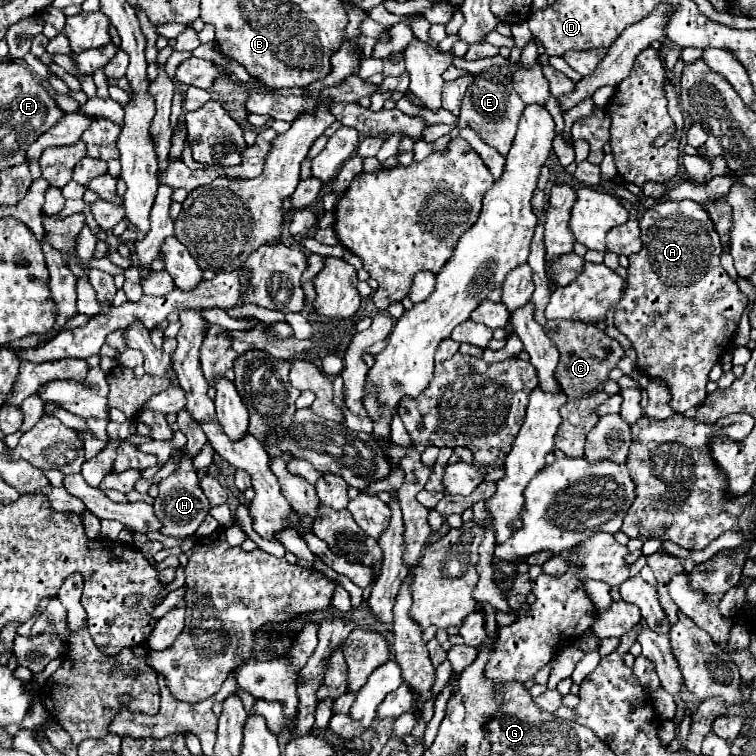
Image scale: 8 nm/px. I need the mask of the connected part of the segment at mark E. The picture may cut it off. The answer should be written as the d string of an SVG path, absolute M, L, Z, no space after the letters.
M492 67L474 77L474 81L468 85L468 91L462 99L460 107L460 117L458 117L458 127L470 127L474 129L484 143L494 147L500 155L508 155L518 119L522 115L522 109L526 107L518 95L514 95L514 87L510 87L510 69L508 67Z

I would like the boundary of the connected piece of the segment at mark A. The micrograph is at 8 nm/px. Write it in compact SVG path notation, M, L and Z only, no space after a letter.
M660 201L650 207L640 219L642 249L630 255L628 265L628 289L622 301L616 305L614 323L624 333L638 355L638 367L650 377L658 377L668 383L672 391L672 409L682 413L702 403L708 395L706 383L710 369L720 361L722 353L734 343L734 331L740 315L748 303L748 297L738 289L736 281L720 265L720 237L706 215L704 205L684 201Z

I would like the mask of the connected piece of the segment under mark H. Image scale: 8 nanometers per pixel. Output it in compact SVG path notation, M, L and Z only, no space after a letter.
M186 459L180 463L180 467L166 479L162 479L158 483L158 497L154 501L154 511L158 515L158 519L162 521L164 529L160 533L164 535L172 535L172 537L184 537L184 535L194 535L194 531L198 529L198 525L202 523L202 519L208 515L210 503L206 499L206 495L202 493L200 485L198 485L198 475L192 467L192 461Z

